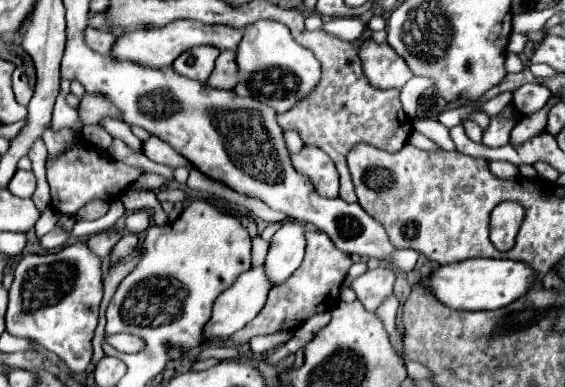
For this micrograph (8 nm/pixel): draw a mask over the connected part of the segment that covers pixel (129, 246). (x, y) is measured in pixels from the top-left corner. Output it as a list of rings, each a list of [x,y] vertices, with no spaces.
[[[136,233],[122,235],[122,239],[116,243],[116,247],[110,253],[110,263],[116,263],[116,261],[128,257],[130,253],[134,253],[136,251],[136,245],[138,245],[138,235]]]

